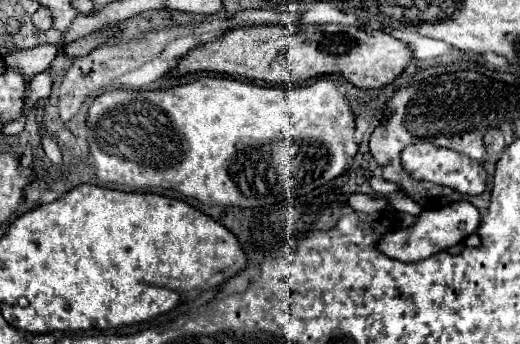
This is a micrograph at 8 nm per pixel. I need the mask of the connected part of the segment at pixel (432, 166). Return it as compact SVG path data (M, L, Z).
M430 142L406 146L402 152L402 166L416 180L444 184L444 186L450 186L462 194L480 194L486 188L486 172L480 164L476 164L474 160L468 160L466 156L460 156L458 152L452 152L448 148L438 148Z

